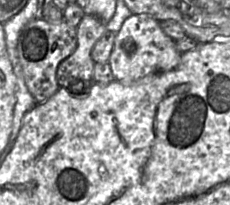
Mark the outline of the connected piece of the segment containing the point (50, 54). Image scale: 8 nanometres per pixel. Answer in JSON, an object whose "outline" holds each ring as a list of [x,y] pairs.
{"outline":[[[40,16],[28,22],[22,29],[17,45],[18,57],[26,86],[37,104],[45,102],[59,90],[57,69],[76,49],[76,32],[77,28],[64,19],[61,22],[48,22]]]}

